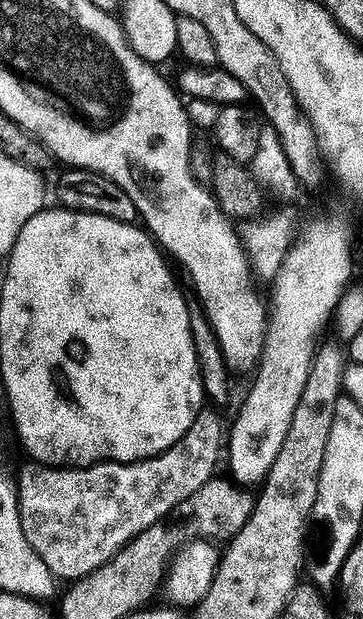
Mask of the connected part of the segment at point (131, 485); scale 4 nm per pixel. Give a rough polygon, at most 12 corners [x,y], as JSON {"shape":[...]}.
{"shape":[[212,407],[133,465],[28,463],[20,522],[53,577],[114,560],[217,476]]}

